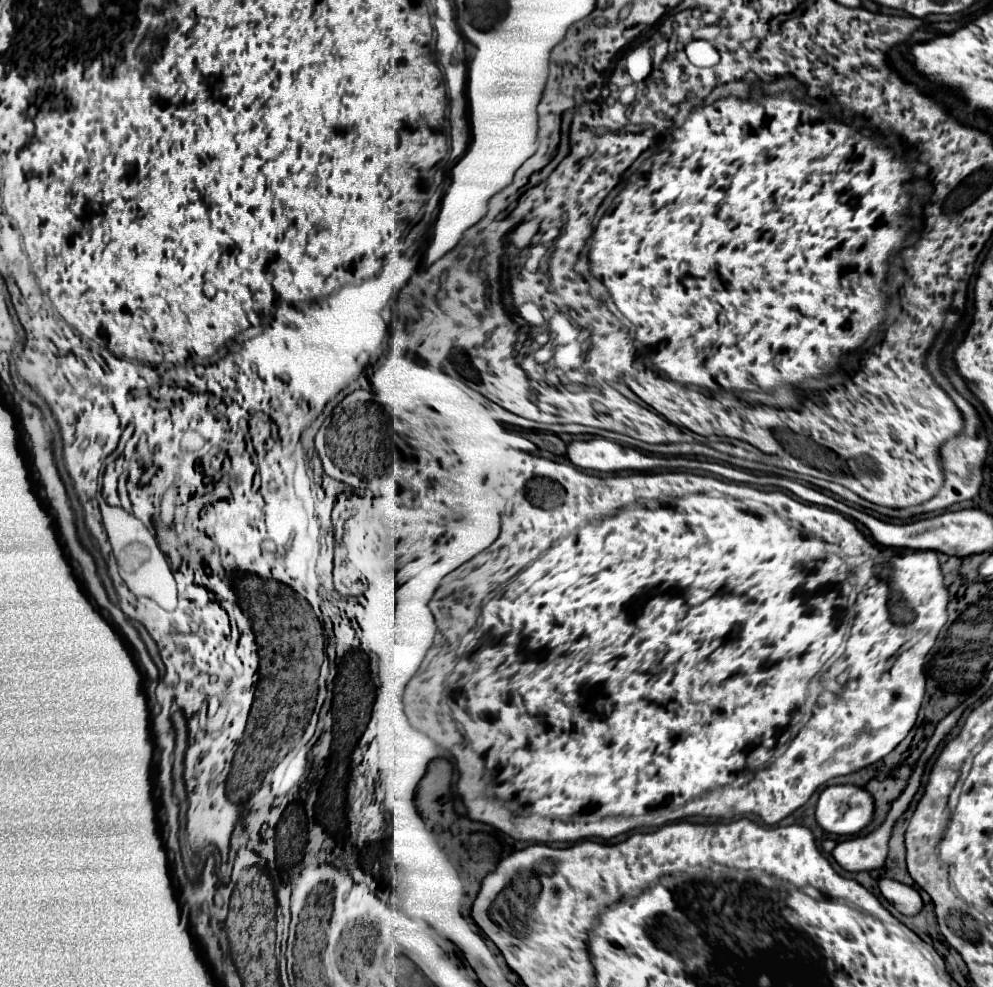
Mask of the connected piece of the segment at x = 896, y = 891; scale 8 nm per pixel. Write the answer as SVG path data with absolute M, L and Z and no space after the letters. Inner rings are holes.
M881 878L879 890L903 916L915 916L923 908L923 900L921 900L919 892L911 886L905 886L905 884L889 880L889 878Z

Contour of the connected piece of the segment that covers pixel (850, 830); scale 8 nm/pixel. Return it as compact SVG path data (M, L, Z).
M853 784L829 786L817 804L817 822L831 834L857 834L875 816L873 796Z

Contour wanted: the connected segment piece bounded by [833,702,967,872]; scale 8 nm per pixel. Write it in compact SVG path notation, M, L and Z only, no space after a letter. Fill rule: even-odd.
M963 702L963 704L959 704L953 712L949 712L939 724L937 724L937 730L935 730L935 734L931 736L931 740L929 740L929 744L927 744L927 748L925 748L925 752L921 754L921 758L917 760L917 766L915 766L915 770L913 770L913 774L911 774L911 778L909 778L909 784L907 784L907 788L903 790L903 794L893 802L893 806L891 806L891 810L889 810L889 814L887 814L887 818L885 818L885 822L875 830L875 832L871 832L871 834L867 834L867 836L863 836L863 838L853 838L853 840L845 840L845 842L839 842L837 846L835 846L835 850L833 850L833 856L835 856L835 860L837 860L837 864L843 868L843 870L847 870L847 872L871 872L871 870L881 870L883 866L885 866L885 860L887 860L887 854L889 854L889 838L891 838L891 832L893 832L893 826L895 826L895 822L897 822L897 818L907 810L907 806L909 806L909 802L911 802L911 798L915 796L915 792L917 792L917 788L919 788L919 784L921 784L921 776L923 776L923 770L925 770L925 764L927 764L927 760L931 758L931 754L935 752L935 748L939 746L939 742L955 728L955 724L959 722L959 718L961 718L961 714L963 714L963 710L967 708L967 704Z

